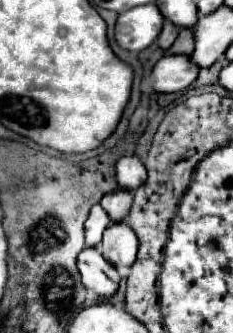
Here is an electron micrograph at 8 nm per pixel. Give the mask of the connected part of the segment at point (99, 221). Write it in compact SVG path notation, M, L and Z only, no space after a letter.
M93 205L85 221L85 247L97 247L101 243L107 225L109 225L107 213L101 209L101 205Z

